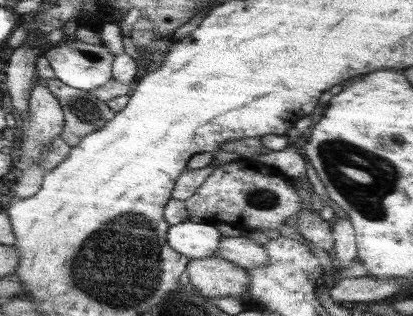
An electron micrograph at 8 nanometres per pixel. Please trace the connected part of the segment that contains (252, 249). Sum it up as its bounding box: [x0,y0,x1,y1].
[216,237,269,270]

